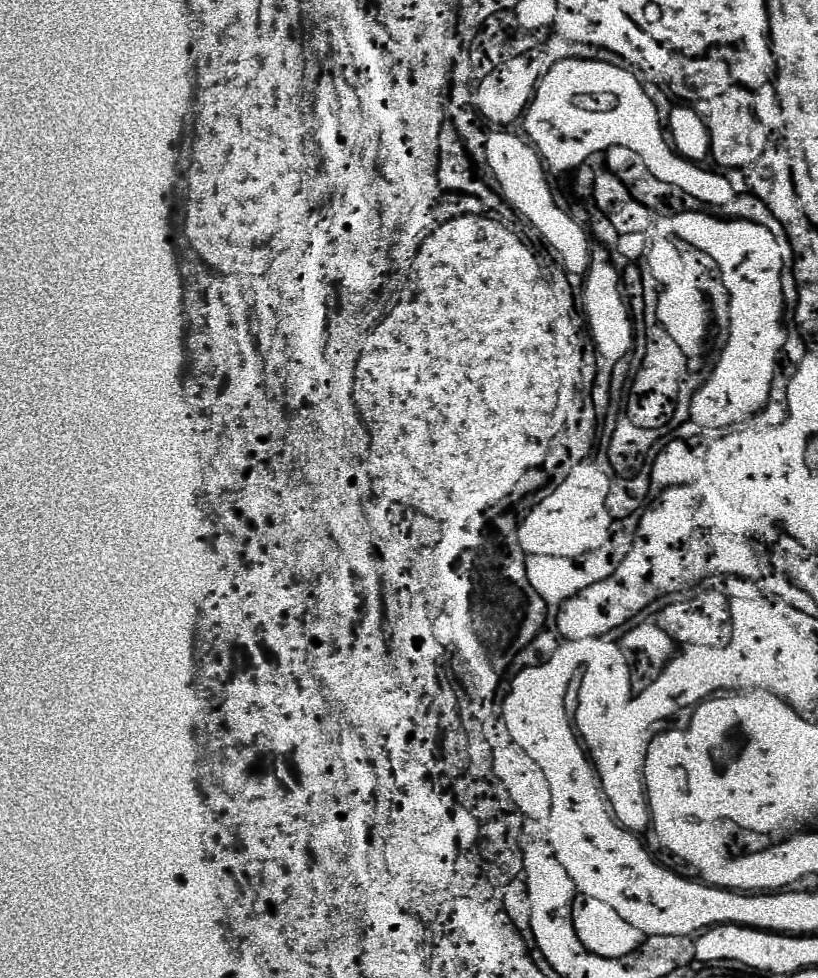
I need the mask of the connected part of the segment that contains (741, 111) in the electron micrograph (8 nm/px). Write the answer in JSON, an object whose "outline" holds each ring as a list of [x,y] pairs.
{"outline":[[[730,86],[724,94],[710,100],[710,106],[712,112],[708,116],[708,128],[714,160],[726,168],[744,168],[746,164],[752,164],[766,150],[768,144],[766,128],[756,120],[754,114],[754,94],[744,88]]]}

